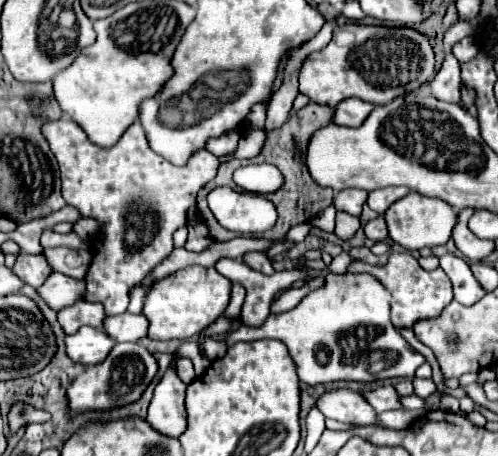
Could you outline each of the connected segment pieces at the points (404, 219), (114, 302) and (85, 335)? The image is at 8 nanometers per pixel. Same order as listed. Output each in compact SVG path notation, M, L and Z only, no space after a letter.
M410 192L408 196L398 200L384 212L384 220L392 242L396 242L406 250L422 250L422 248L434 248L448 242L450 232L456 226L456 212L438 198L428 198L418 192Z
M66 118L48 120L46 124L42 124L42 136L46 136L50 150L58 160L62 196L66 204L74 206L82 214L82 218L94 218L100 224L100 230L90 244L92 262L84 278L86 288L82 296L86 302L100 302L106 308L106 316L126 312L130 302L130 288L134 288L134 284L142 284L142 280L146 280L146 272L150 272L154 264L162 264L162 260L166 260L166 256L170 256L170 252L174 250L172 234L186 224L186 210L196 204L198 190L216 176L218 158L206 150L198 150L184 166L174 166L150 148L138 120L130 124L120 140L108 150L102 150L88 142L86 134L76 126L76 122Z
M82 326L76 334L64 338L64 346L70 360L78 364L98 364L108 356L114 340L100 328Z

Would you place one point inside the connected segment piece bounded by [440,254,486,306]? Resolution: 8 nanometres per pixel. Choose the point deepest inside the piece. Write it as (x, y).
(467, 290)

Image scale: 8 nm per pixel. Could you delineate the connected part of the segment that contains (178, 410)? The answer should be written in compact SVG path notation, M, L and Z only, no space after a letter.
M172 366L154 388L152 402L148 406L146 420L166 436L180 436L186 430L186 410L184 410L186 384L174 374Z

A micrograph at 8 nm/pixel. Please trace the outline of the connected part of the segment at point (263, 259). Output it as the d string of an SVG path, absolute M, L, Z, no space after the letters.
M260 252L244 254L244 262L246 262L250 268L260 270L260 272L264 272L264 274L272 274L272 272L274 272L274 268L272 268L268 256L264 256L264 254L260 254Z

